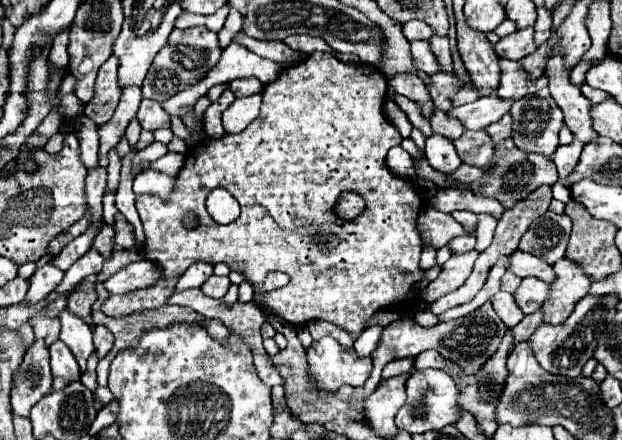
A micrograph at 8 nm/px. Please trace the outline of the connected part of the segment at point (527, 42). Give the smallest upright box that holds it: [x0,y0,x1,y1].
[495,26,537,60]

